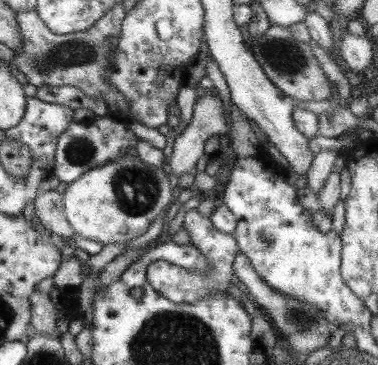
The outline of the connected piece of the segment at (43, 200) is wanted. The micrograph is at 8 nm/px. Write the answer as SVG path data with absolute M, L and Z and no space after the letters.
M55 190L39 192L33 200L33 222L46 233L54 233L69 241L74 235L64 216L63 196Z

